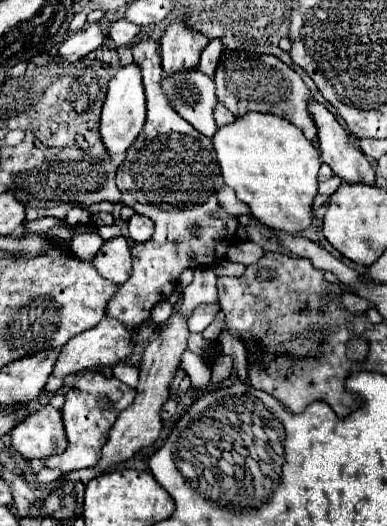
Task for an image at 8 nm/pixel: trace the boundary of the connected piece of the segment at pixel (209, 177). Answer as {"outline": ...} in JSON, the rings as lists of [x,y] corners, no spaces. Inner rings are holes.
{"outline":[[[141,40],[133,46],[135,64],[141,68],[143,88],[147,98],[147,122],[127,150],[123,164],[117,168],[115,182],[121,192],[121,202],[133,208],[137,214],[149,216],[155,222],[155,234],[147,244],[131,248],[133,274],[119,286],[113,302],[107,306],[107,316],[119,320],[127,330],[135,330],[151,320],[155,304],[169,298],[177,286],[177,278],[185,268],[211,266],[227,256],[227,248],[237,242],[237,218],[231,218],[217,202],[217,192],[223,186],[219,162],[213,150],[213,142],[199,134],[189,122],[185,122],[169,104],[161,82],[165,78],[159,46],[153,40]],[[157,180],[157,182],[155,182]],[[153,184],[159,184],[157,188]],[[149,190],[177,194],[177,202],[143,204]],[[189,226],[197,226],[201,234],[193,238]]]}

